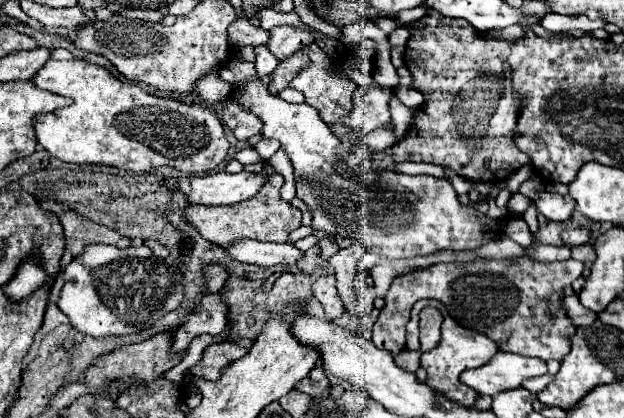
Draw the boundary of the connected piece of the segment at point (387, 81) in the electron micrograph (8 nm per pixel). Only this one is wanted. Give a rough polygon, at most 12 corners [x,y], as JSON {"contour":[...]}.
{"contour":[[386,33],[378,43],[374,83],[396,87],[400,77],[390,61]]}

